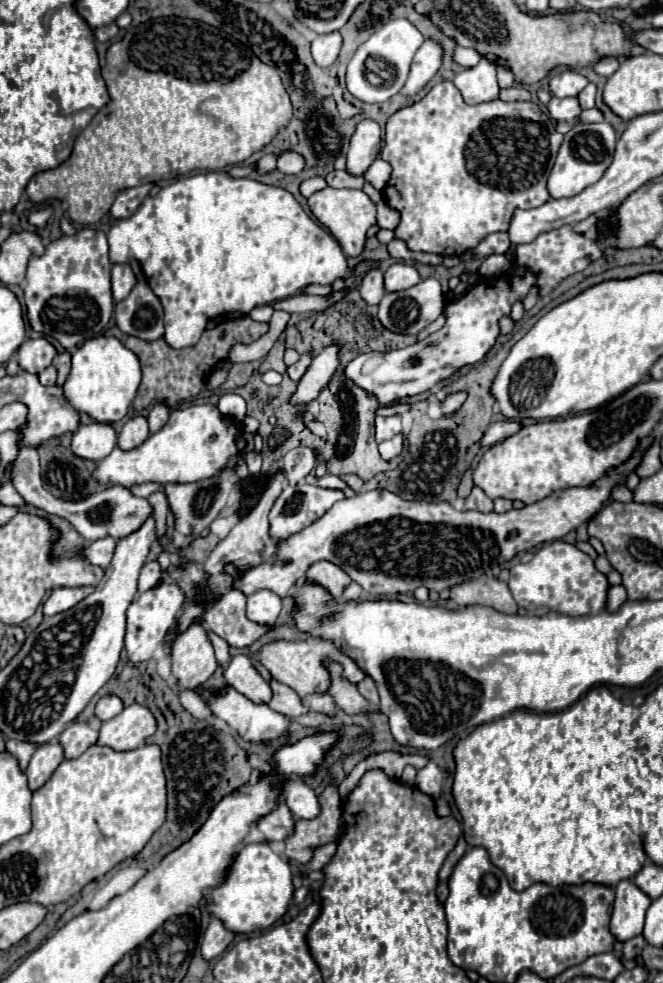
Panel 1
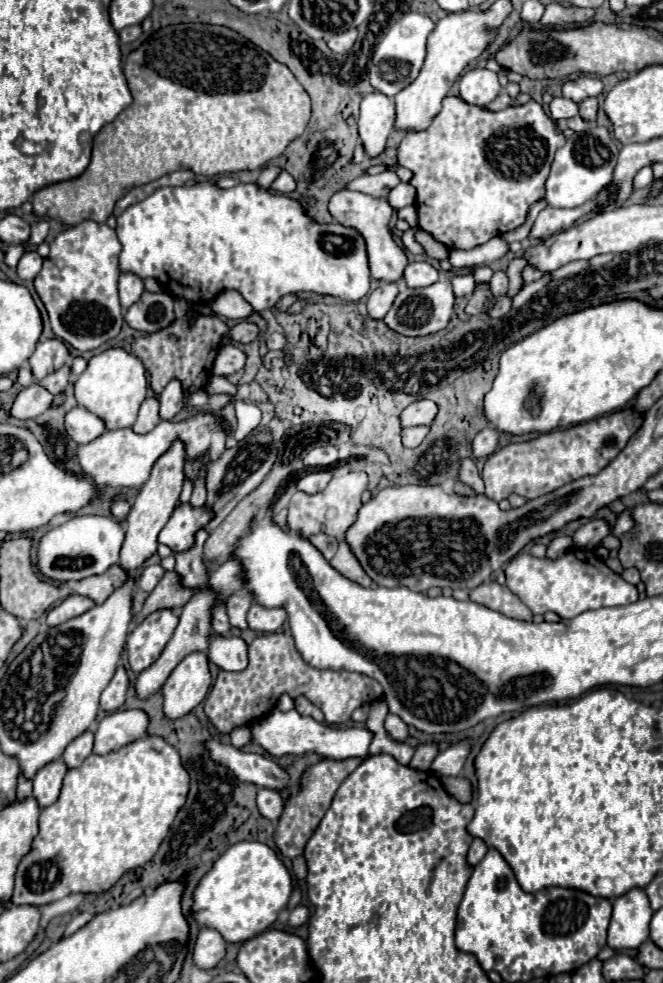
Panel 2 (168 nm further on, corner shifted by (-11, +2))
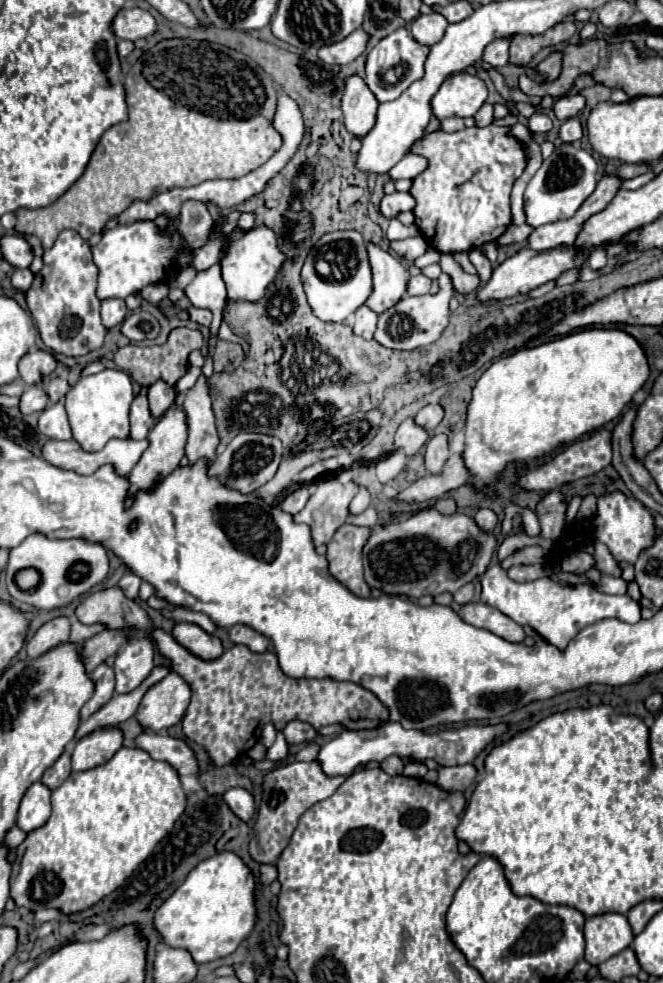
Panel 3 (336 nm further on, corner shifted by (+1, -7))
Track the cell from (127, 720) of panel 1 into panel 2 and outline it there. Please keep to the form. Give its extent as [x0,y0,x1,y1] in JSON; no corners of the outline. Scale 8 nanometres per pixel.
[94,709,148,755]

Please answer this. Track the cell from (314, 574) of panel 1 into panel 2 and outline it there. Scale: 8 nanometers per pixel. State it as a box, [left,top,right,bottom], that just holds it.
[330,537,372,587]

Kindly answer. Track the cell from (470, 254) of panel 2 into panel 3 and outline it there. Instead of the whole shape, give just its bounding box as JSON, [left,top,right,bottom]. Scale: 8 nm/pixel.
[374,272,454,350]

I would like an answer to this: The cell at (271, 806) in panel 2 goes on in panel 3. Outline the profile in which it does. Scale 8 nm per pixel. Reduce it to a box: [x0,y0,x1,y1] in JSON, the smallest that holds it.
[222,788,256,822]

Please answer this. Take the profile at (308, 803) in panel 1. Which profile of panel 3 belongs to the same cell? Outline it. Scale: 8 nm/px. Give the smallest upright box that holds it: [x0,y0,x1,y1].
[136,732,200,776]

